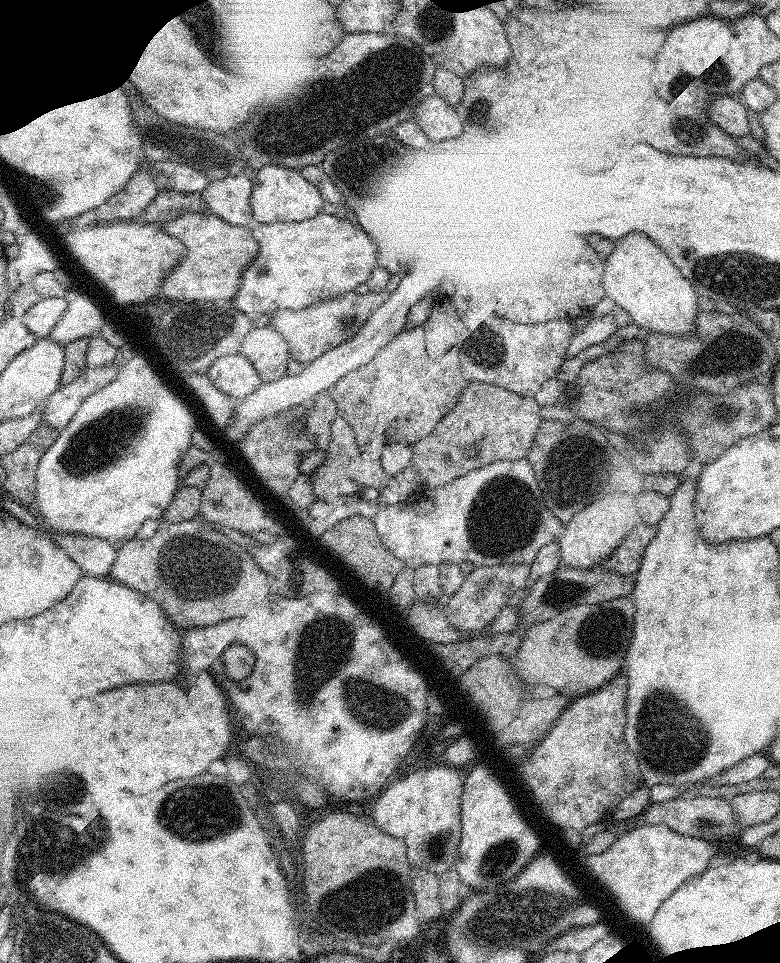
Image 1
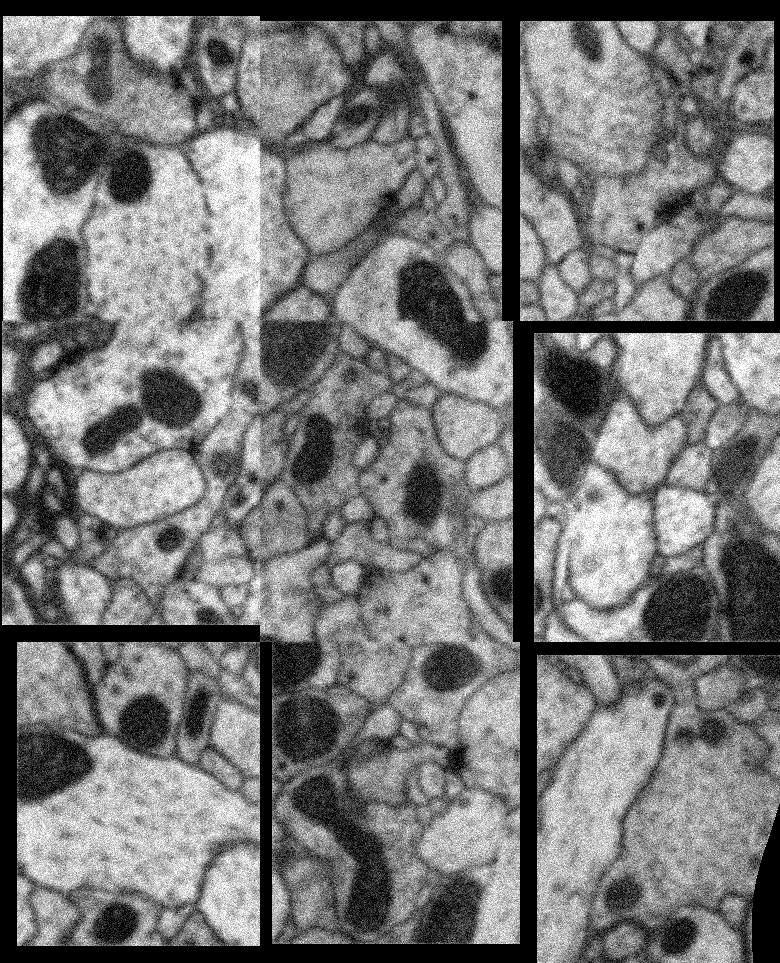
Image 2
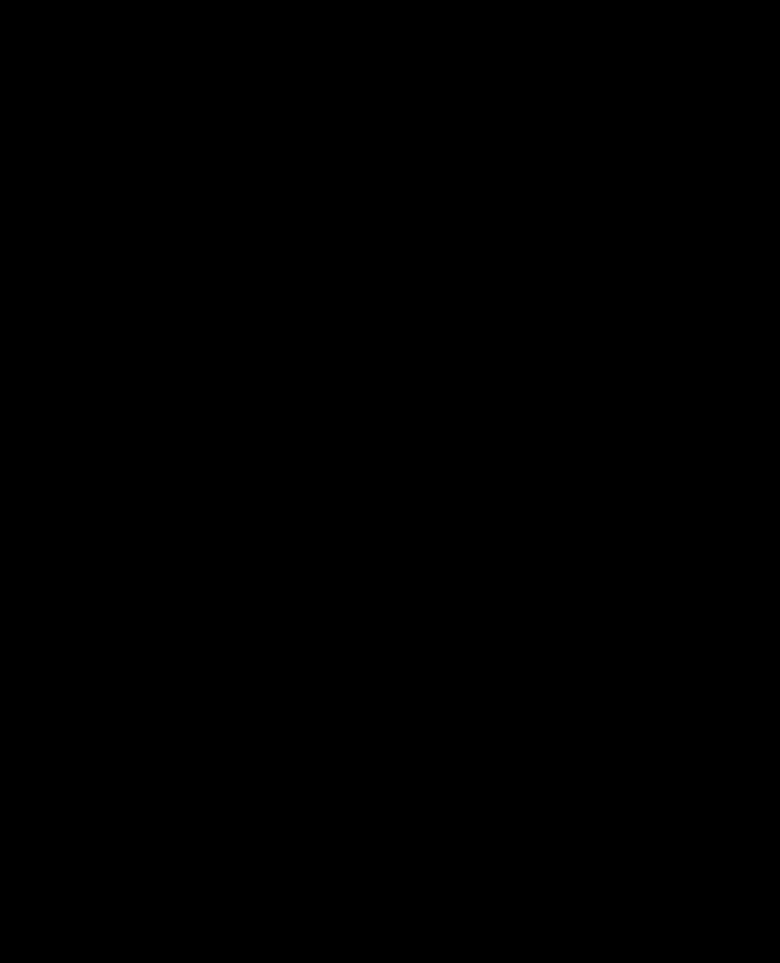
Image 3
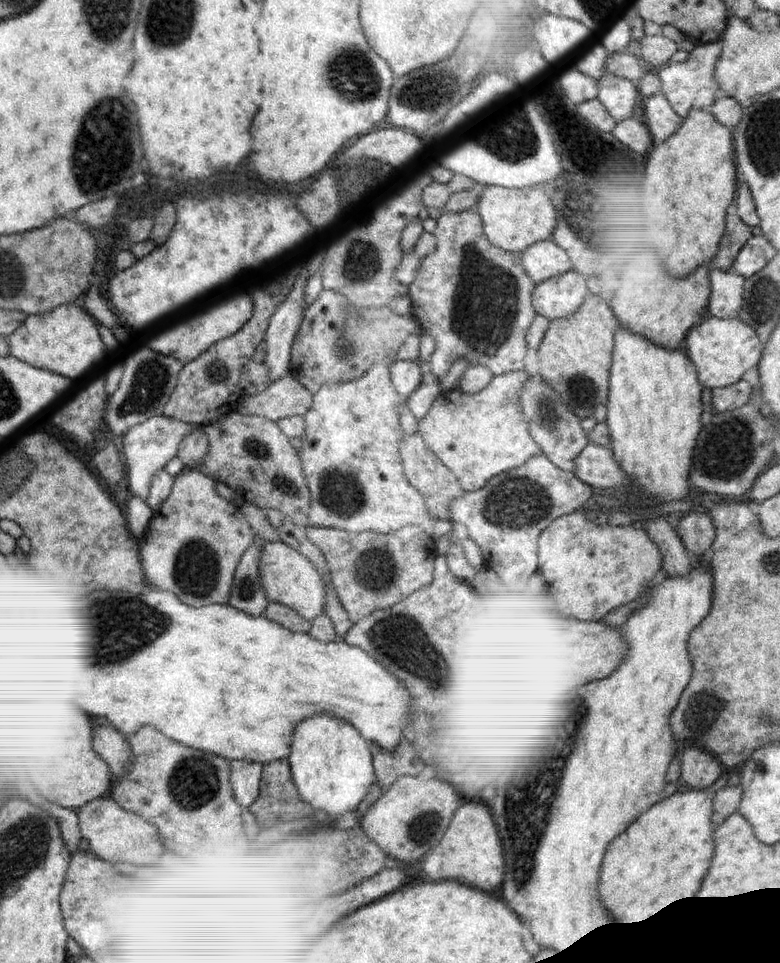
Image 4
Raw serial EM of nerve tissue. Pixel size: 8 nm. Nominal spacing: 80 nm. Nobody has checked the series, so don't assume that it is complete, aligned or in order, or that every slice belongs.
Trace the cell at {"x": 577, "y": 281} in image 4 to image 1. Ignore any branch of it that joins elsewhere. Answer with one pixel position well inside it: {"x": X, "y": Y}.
{"x": 262, "y": 345}

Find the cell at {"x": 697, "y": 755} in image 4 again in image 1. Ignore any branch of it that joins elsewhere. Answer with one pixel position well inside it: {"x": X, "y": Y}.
{"x": 728, "y": 113}

